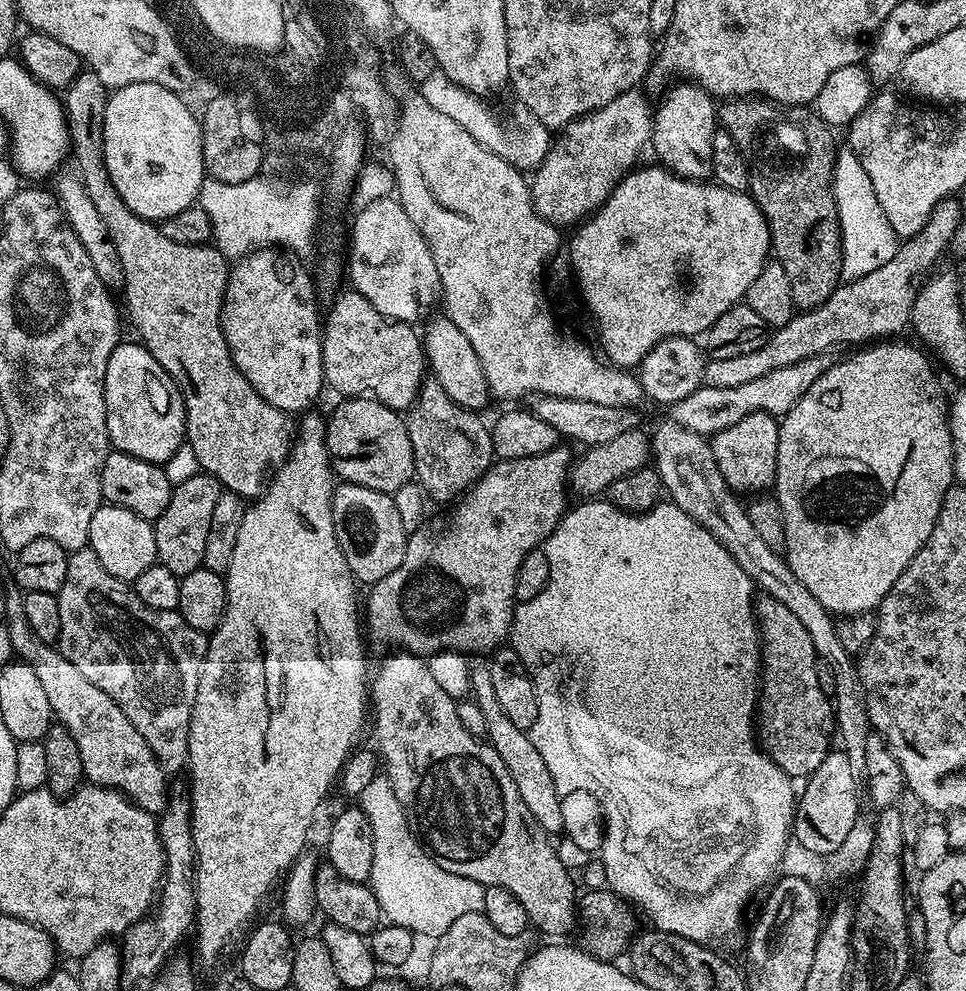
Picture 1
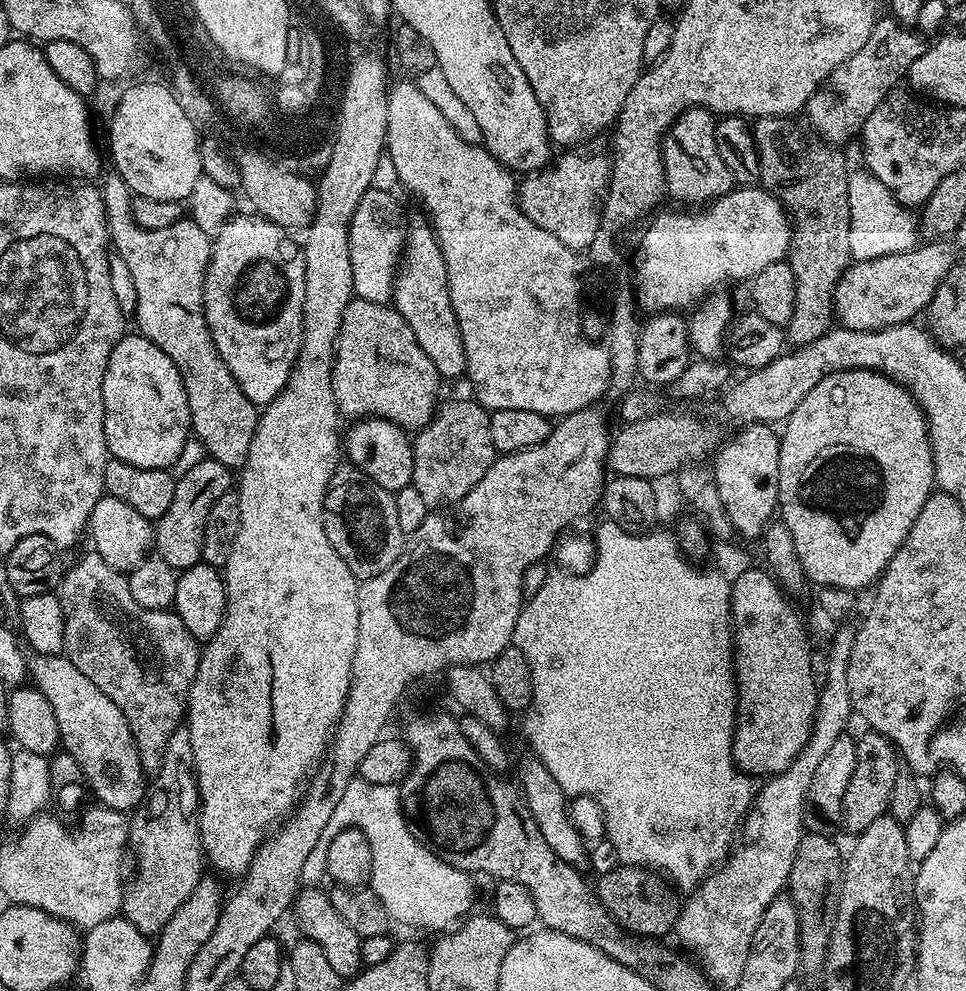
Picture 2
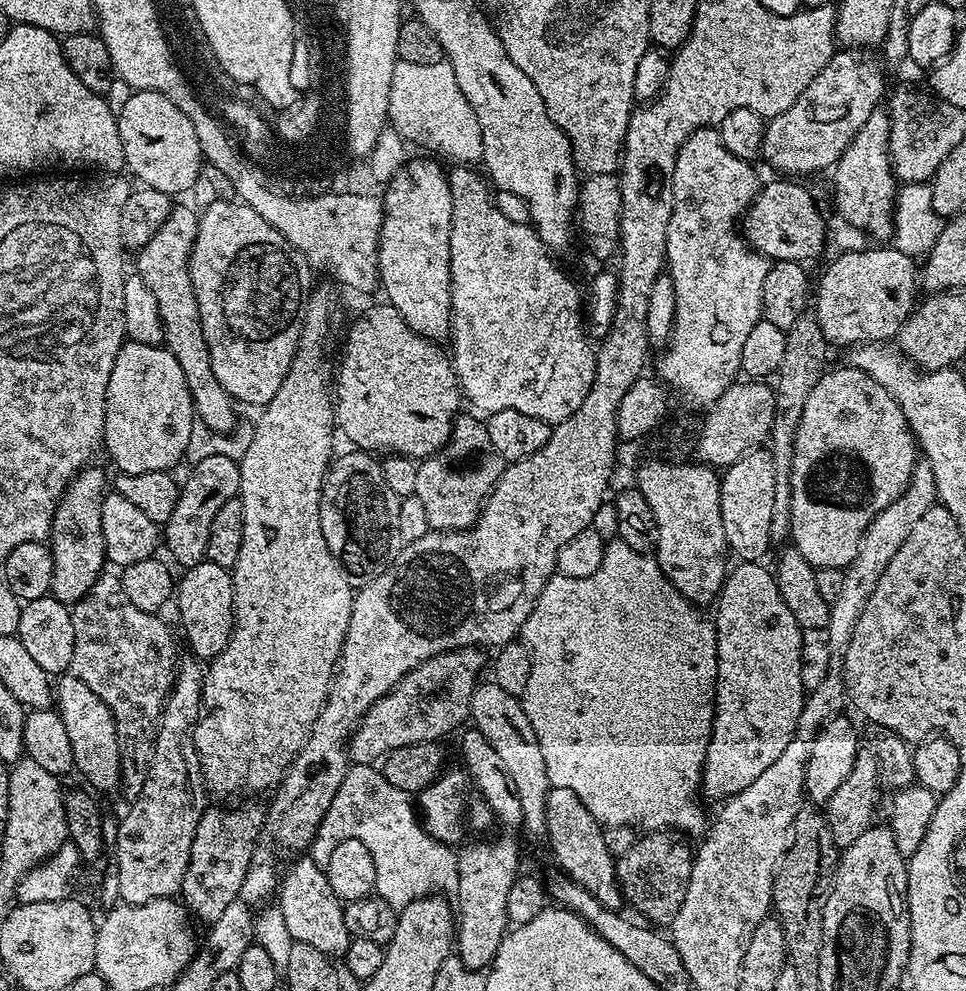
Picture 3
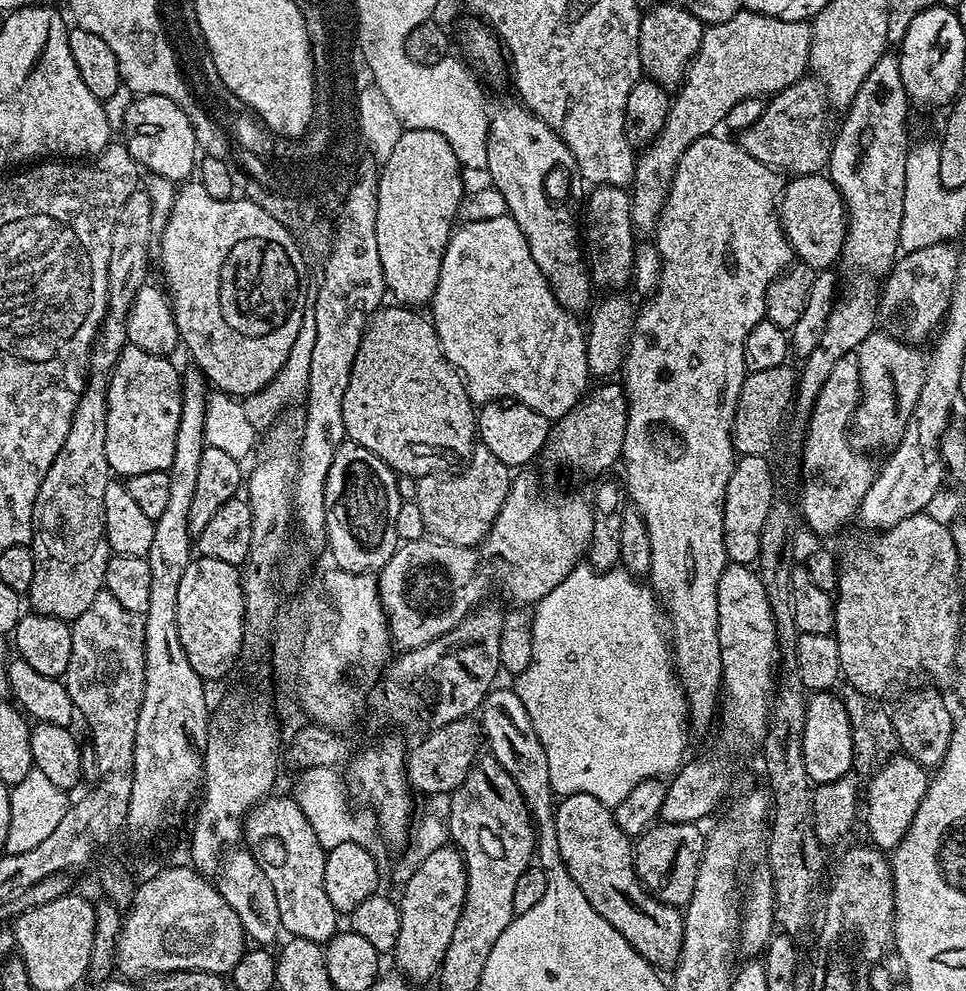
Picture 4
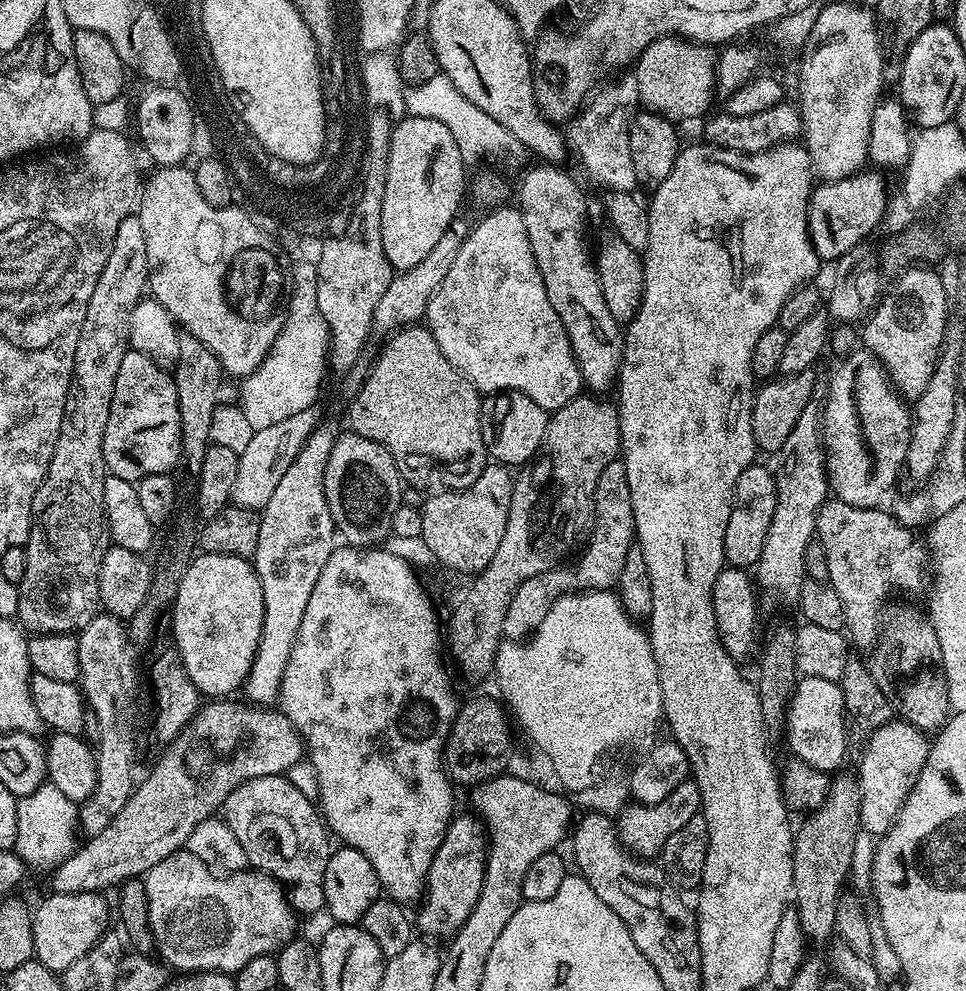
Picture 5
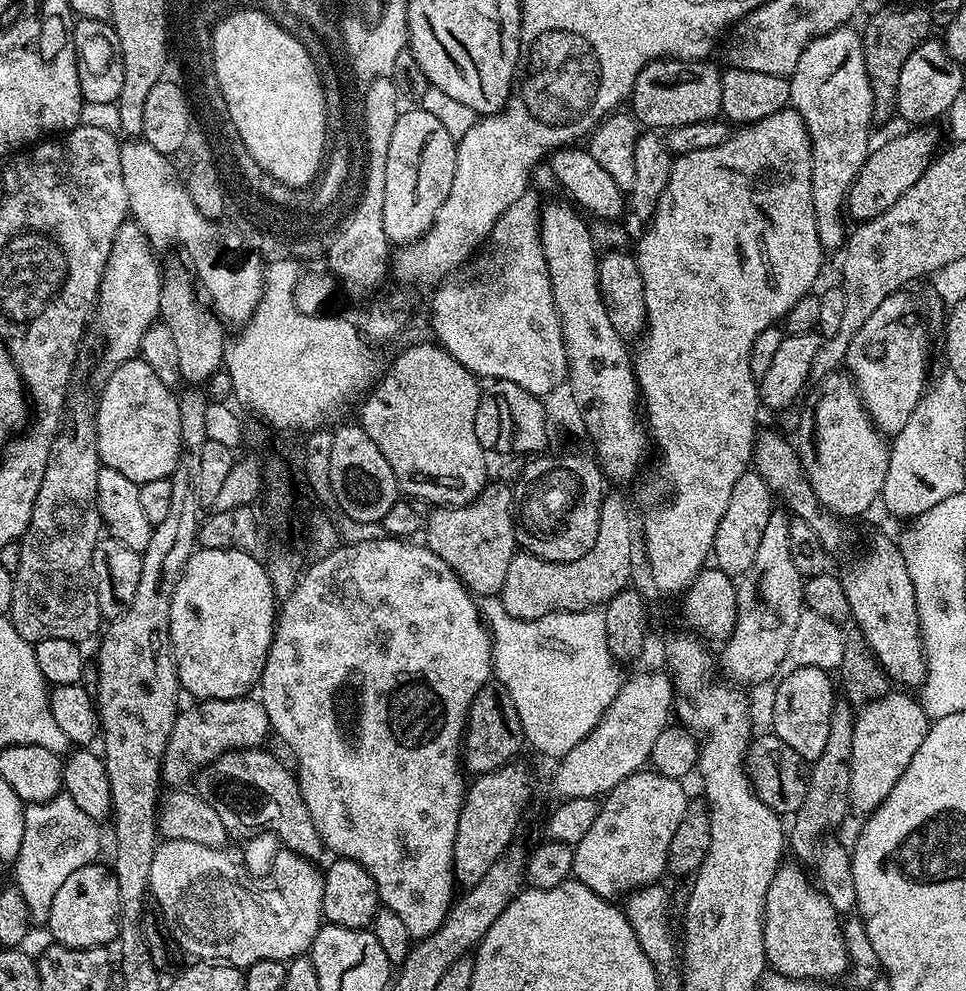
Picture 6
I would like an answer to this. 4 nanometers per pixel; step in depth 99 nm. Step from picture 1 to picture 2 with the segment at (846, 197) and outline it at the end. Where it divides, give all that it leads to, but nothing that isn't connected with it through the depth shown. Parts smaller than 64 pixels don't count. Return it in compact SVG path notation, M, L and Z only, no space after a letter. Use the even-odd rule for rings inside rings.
M859 170L860 172L853 171L848 178L848 201L850 202L850 234L852 235L852 241L850 242L850 250L852 251L853 261L863 260L865 258L871 258L874 256L885 256L886 254L898 254L899 252L910 252L917 247L918 239L918 220L915 215L909 209L905 208L903 204L899 204L893 196L892 191L886 187L882 182L878 182L878 178L874 178L871 172L867 170Z

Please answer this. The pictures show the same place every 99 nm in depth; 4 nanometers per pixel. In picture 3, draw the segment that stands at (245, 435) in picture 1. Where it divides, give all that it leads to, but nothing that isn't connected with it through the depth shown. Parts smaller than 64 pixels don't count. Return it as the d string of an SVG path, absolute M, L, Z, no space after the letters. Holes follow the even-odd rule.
M173 211L160 231L142 249L139 249L135 271L150 286L154 302L158 304L158 314L164 327L164 344L168 351L178 358L182 374L186 374L188 389L192 395L192 406L199 423L214 432L231 433L237 427L236 408L232 395L214 378L210 362L210 350L202 334L196 295L192 293L192 283L188 274L188 254L192 247L192 237L196 235L197 213Z

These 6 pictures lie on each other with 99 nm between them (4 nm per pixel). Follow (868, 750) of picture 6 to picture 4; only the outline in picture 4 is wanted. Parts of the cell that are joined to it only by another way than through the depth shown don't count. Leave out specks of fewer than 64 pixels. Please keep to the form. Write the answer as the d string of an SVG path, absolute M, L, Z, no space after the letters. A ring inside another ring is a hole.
M903 754L893 755L891 760L873 773L869 786L866 786L864 807L866 806L866 828L875 847L890 852L900 844L925 796L929 779L927 769Z

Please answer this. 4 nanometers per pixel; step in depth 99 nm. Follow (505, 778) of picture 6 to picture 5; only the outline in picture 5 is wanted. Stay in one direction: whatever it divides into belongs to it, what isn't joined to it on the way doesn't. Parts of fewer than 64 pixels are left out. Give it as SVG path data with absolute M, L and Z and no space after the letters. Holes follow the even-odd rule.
M453 815L448 821L448 829L444 832L442 842L430 862L428 877L424 880L424 894L418 904L420 913L414 916L415 927L419 931L421 928L425 932L423 933L425 937L455 936L458 929L466 922L466 918L470 918L478 902L478 894L482 890L484 881L486 840L477 821L474 818L473 820L468 816Z

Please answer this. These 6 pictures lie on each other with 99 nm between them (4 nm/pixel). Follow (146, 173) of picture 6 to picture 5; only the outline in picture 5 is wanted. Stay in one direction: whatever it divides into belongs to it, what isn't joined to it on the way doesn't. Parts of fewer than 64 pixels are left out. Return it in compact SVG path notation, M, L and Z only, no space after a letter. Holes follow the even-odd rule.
M160 166L155 169L156 173L152 177L147 177L146 183L142 188L142 195L138 200L138 215L142 222L142 234L146 234L146 258L148 259L148 283L151 295L172 315L177 325L185 333L192 335L202 342L216 356L223 371L230 377L237 376L243 378L252 373L258 365L268 356L272 349L272 343L278 338L278 334L284 329L284 317L286 315L286 297L290 292L290 272L286 267L284 269L284 260L286 261L286 252L283 247L278 246L277 241L269 236L256 220L250 222L246 216L247 211L243 207L210 206L206 198L198 191L198 182L196 173L188 166Z

